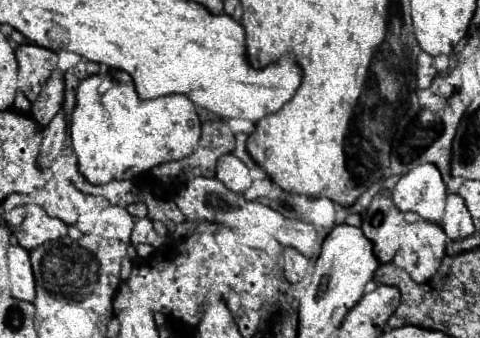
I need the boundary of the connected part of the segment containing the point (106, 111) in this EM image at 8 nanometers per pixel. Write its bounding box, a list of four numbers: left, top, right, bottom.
[70,71,200,185]

